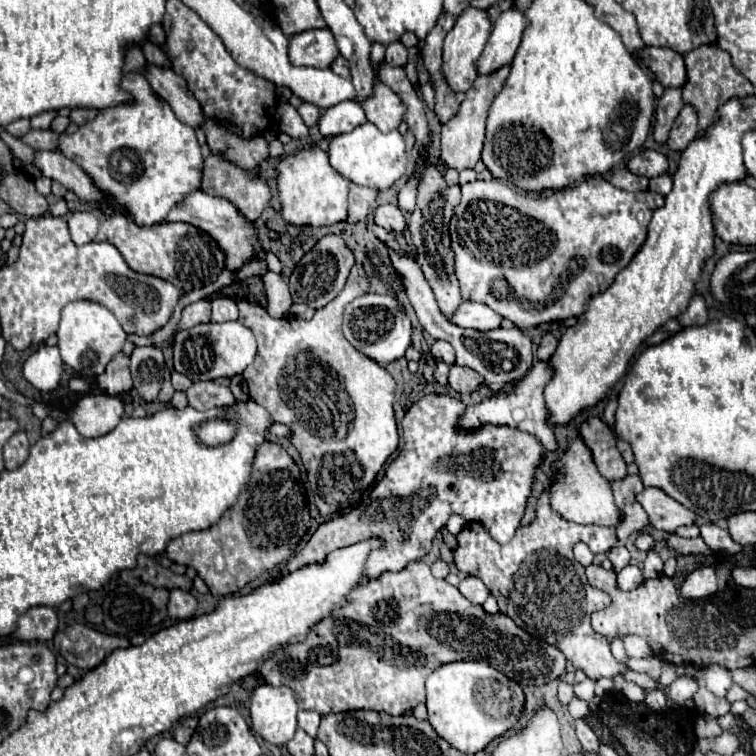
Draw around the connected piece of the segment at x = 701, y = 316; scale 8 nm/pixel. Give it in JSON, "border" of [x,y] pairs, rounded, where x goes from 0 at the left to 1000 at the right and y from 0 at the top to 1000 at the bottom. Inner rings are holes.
{"border":[[[918,388],[913,396],[913,403],[905,414],[899,414],[897,427],[902,433],[913,433],[913,430],[931,430],[937,425],[937,411],[934,411],[934,398],[929,388]]]}

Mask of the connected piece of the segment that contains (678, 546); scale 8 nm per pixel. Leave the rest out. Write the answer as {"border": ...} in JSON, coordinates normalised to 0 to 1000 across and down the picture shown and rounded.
{"border":[[[886,708],[884,710],[884,724],[894,726],[897,731],[905,731],[905,734],[942,734],[942,726],[931,718],[929,710],[921,710],[921,713],[902,713],[897,708]]]}

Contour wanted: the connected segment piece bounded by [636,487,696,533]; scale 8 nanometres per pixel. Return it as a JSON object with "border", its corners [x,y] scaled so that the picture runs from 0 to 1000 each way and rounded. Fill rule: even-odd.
{"border":[[[854,644],[849,652],[841,655],[841,663],[857,679],[860,694],[881,705],[892,705],[902,694],[915,694],[921,687],[921,681],[913,673],[907,673],[905,668],[899,668],[868,644]]]}

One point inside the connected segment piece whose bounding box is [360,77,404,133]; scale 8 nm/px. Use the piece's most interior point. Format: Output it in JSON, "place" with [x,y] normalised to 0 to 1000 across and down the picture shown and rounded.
{"place":[507,143]}

